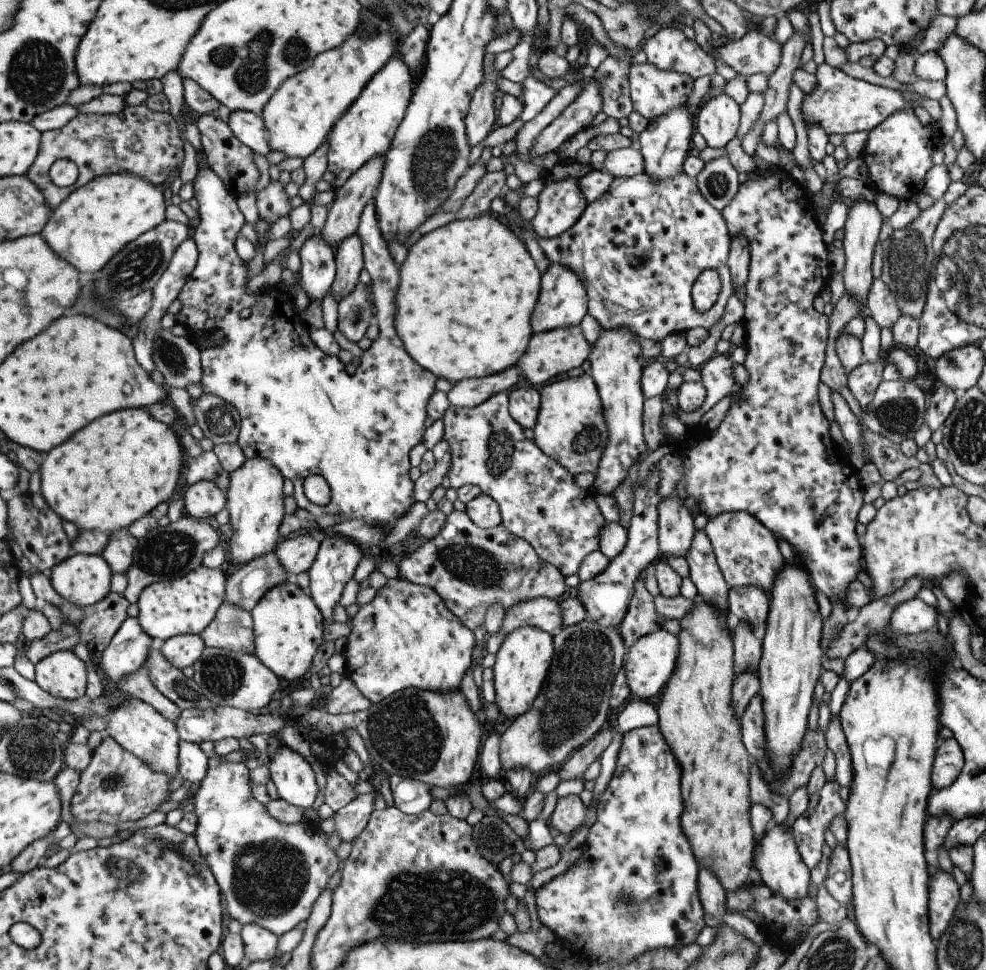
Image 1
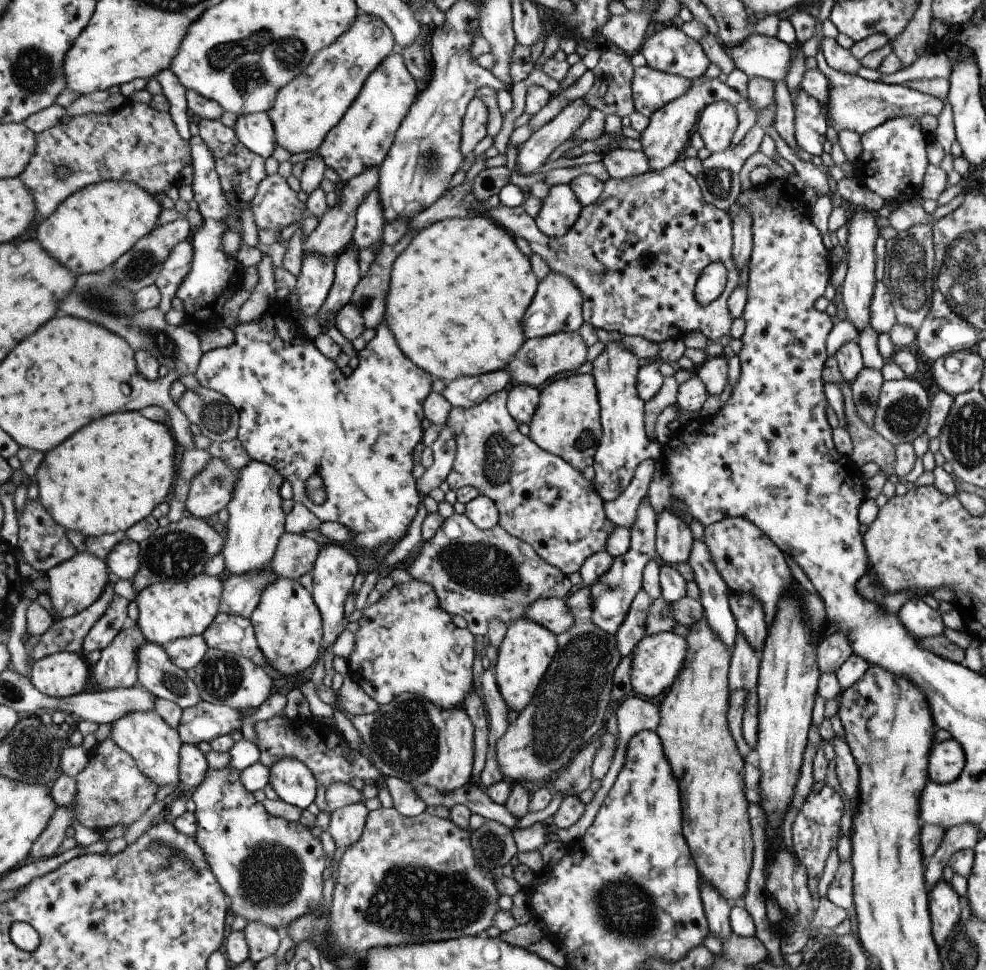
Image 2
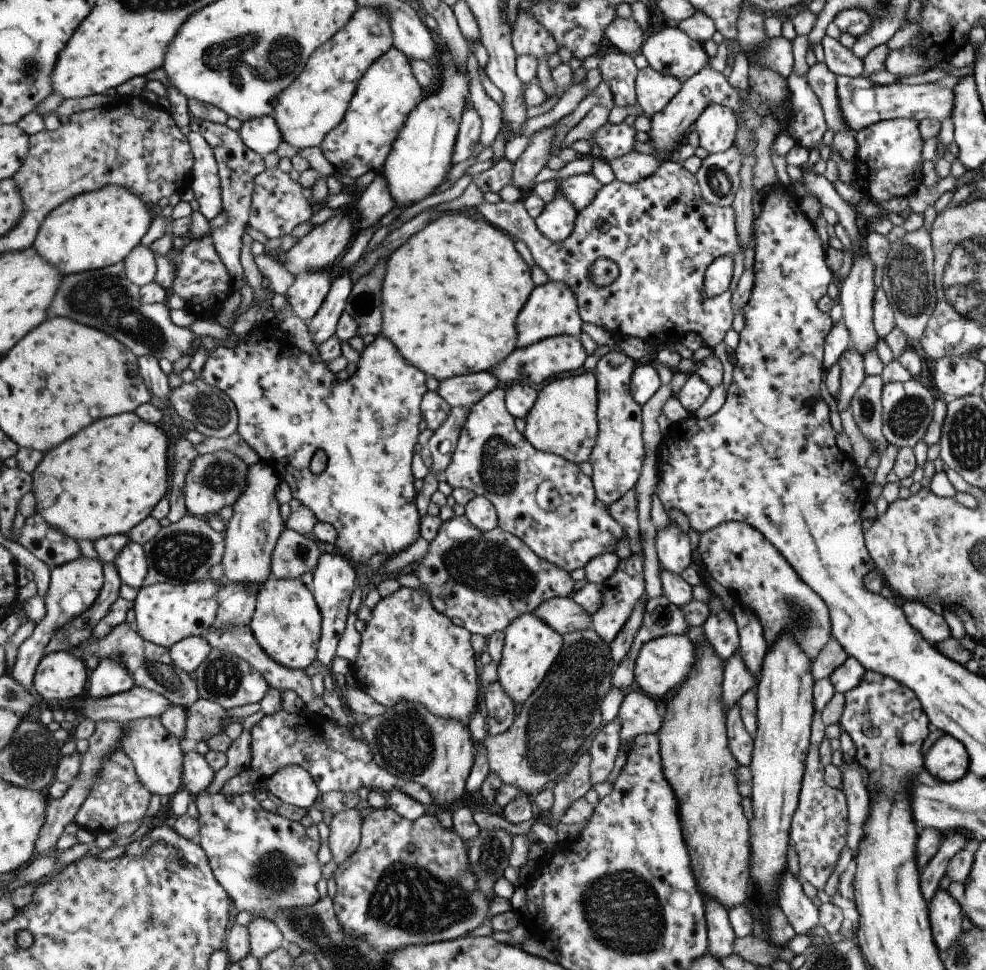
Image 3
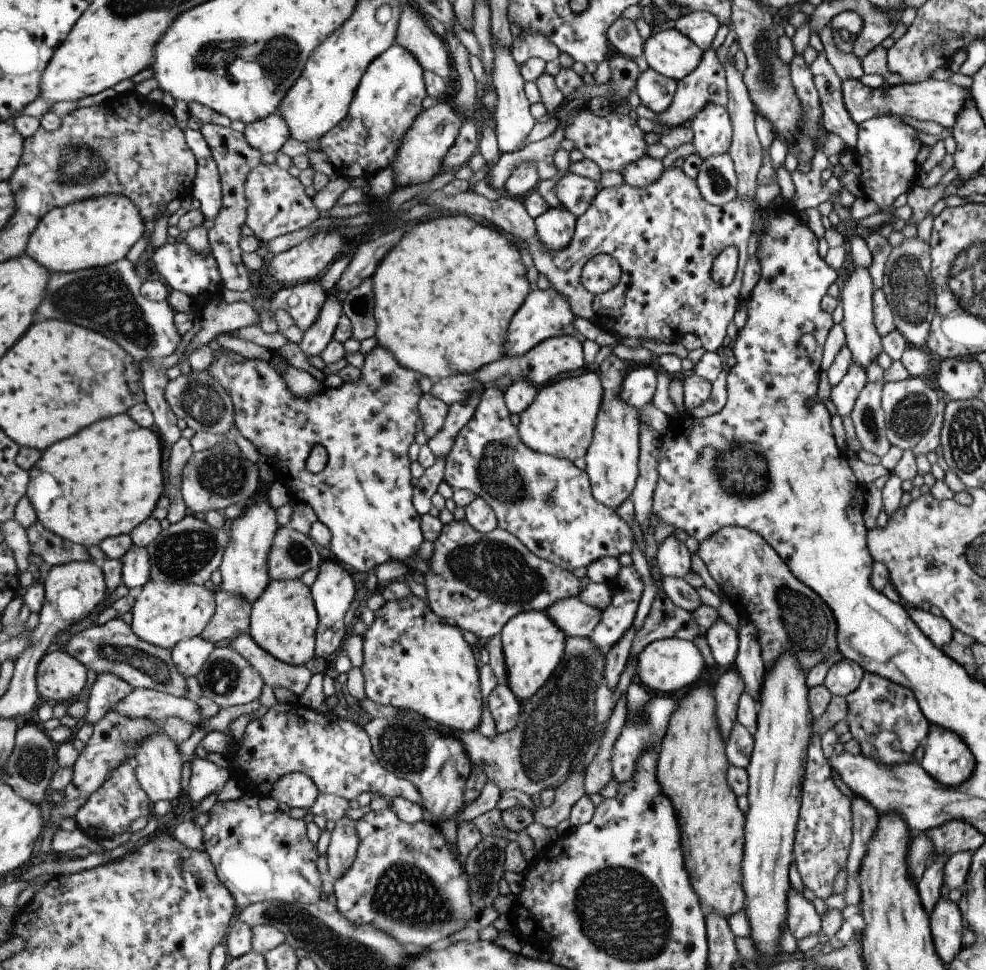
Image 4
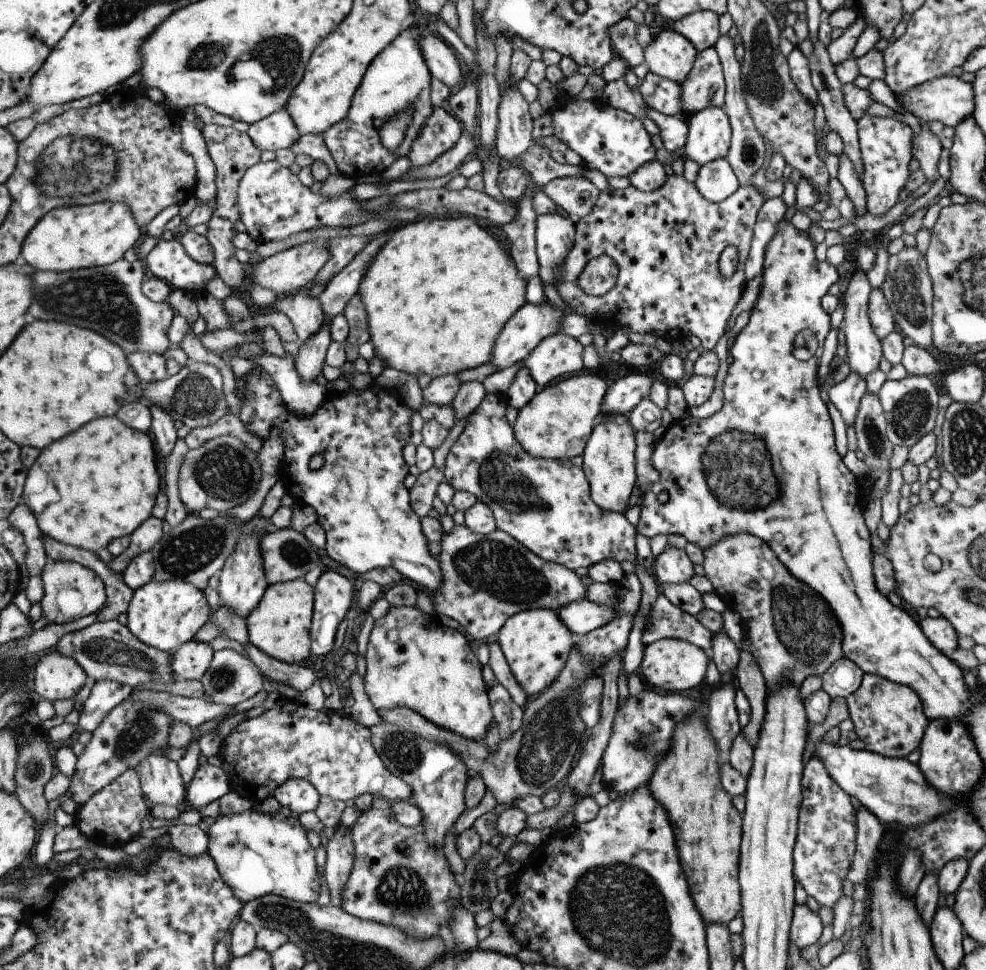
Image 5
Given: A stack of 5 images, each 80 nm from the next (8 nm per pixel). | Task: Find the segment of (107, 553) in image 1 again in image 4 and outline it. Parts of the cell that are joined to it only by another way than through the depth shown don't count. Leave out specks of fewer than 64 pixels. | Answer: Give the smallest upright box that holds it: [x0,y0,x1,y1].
[123,546,152,591]

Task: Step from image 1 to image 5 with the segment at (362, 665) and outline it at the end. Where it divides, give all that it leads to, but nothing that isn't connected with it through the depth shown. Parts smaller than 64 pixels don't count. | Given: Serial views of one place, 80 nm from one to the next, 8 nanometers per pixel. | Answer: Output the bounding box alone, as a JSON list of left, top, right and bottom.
[364,606,495,741]

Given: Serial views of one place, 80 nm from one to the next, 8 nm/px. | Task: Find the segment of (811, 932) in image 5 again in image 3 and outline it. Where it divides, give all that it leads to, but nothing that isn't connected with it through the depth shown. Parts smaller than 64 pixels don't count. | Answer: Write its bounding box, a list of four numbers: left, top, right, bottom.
[777,869,818,935]

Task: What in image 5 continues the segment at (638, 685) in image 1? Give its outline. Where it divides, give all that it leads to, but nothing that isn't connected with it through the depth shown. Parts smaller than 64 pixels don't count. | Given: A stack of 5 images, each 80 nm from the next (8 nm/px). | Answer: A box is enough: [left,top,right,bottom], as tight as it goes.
[637,639,708,693]

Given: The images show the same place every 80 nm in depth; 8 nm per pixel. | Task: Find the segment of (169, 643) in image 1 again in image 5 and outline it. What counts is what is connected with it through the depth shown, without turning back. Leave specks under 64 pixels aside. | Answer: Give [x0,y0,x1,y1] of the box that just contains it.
[172,639,214,681]

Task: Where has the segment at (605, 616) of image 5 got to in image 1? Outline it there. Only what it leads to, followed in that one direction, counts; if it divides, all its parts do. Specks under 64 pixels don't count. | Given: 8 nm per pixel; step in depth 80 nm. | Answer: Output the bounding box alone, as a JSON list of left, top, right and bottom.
[484,597,561,654]

